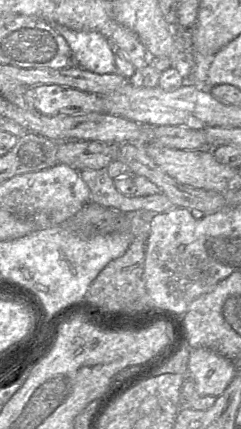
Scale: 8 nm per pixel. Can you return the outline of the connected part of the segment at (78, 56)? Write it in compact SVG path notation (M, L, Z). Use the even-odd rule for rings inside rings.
M57 23L50 24L67 41L74 64L97 74L116 72L114 46L102 34L76 31Z

